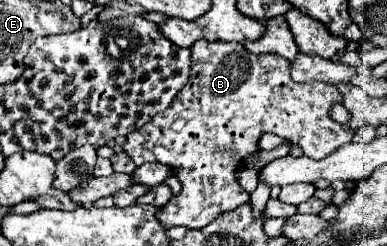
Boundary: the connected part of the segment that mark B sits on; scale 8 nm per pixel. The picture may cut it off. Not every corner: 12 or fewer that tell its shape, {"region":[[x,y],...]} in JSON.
{"region":[[197,41],[177,99],[129,133],[181,193],[165,227],[249,201],[263,133],[323,159],[353,139],[341,95],[289,61]]}

